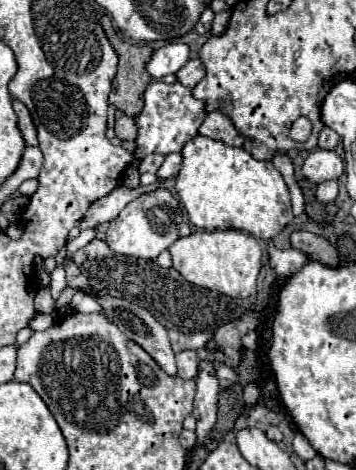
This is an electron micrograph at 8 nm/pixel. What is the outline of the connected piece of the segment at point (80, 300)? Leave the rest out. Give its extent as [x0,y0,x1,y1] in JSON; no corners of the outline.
[70,291,102,313]

